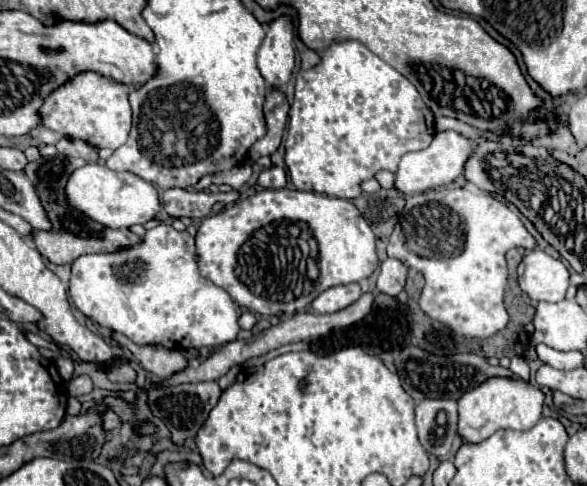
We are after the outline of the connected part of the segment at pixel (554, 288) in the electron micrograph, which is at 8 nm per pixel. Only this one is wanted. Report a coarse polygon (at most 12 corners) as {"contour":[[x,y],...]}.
{"contour":[[542,249],[518,265],[518,283],[530,299],[556,303],[570,273]]}

